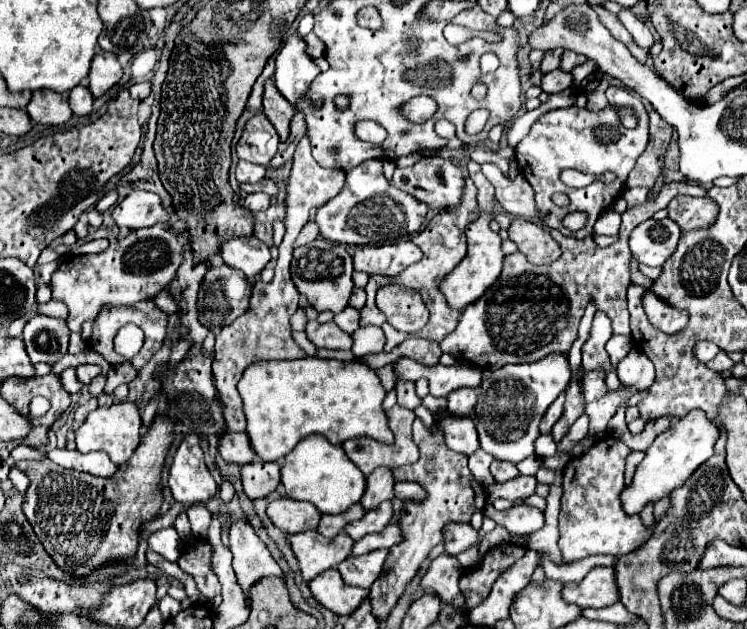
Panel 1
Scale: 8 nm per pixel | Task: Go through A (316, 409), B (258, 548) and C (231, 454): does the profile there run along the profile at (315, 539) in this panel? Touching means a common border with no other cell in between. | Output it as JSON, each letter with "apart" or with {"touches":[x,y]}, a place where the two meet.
{"A":"apart","B":"apart","C":"apart"}

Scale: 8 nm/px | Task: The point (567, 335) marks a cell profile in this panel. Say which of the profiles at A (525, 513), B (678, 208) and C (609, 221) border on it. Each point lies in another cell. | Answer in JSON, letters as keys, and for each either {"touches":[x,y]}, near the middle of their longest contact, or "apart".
{"A":"apart","B":{"touches":[685,194]},"C":{"touches":[619,226]}}

